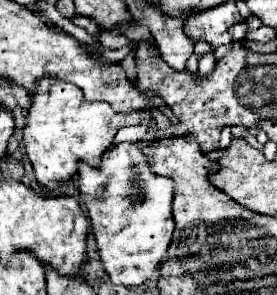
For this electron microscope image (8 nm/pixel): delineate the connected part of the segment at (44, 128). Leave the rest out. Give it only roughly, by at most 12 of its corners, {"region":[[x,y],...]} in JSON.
{"region":[[41,79],[23,129],[45,189],[99,167],[139,113]]}

